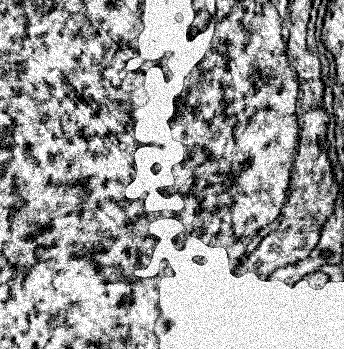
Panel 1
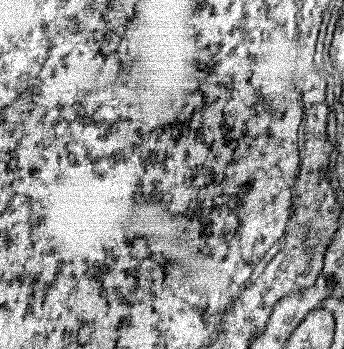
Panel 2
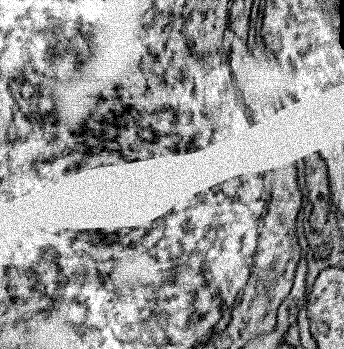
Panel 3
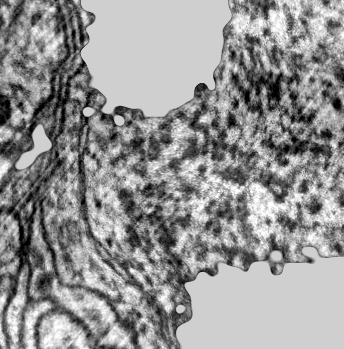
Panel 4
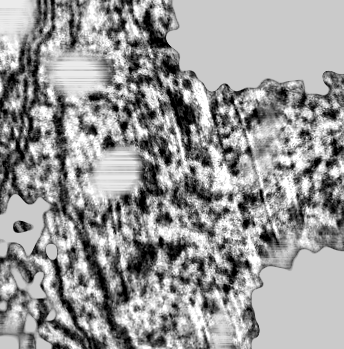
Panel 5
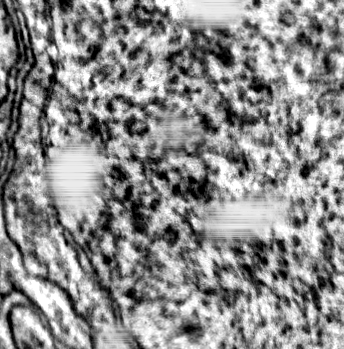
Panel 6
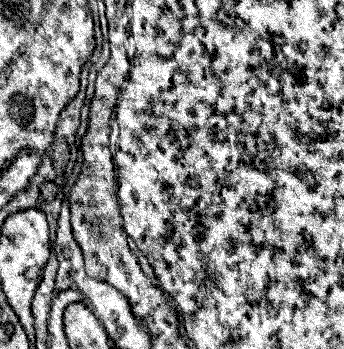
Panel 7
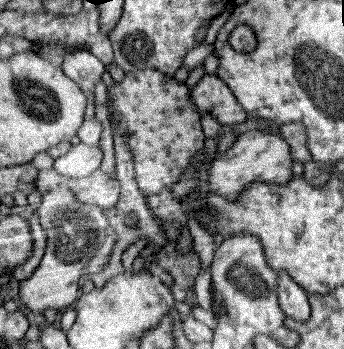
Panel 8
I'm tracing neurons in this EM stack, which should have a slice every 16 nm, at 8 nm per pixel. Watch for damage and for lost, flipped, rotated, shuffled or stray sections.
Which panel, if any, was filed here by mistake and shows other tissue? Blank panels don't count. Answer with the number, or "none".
8

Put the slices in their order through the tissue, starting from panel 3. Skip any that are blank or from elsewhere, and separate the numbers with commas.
3, 6, 7, 4, 2, 1, 5

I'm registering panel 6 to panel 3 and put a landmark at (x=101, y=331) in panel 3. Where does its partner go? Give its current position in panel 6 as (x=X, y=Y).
(x=204, y=294)

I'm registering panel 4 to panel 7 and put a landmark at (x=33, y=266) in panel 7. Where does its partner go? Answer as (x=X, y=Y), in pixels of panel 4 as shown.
(x=6, y=275)

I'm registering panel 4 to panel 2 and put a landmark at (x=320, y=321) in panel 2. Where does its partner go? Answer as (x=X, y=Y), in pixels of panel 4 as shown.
(x=54, y=323)

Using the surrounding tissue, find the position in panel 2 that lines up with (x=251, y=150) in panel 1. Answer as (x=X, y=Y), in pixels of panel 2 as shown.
(x=252, y=173)

